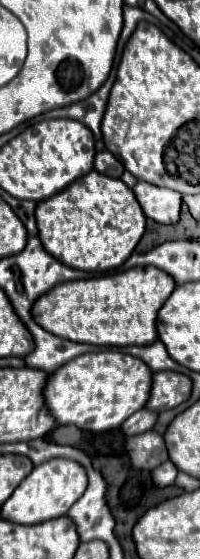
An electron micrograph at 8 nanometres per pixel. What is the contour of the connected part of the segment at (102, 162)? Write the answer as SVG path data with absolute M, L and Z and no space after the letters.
M101 151L95 155L95 171L109 175L109 177L121 177L125 169L121 161L117 161L109 151Z

